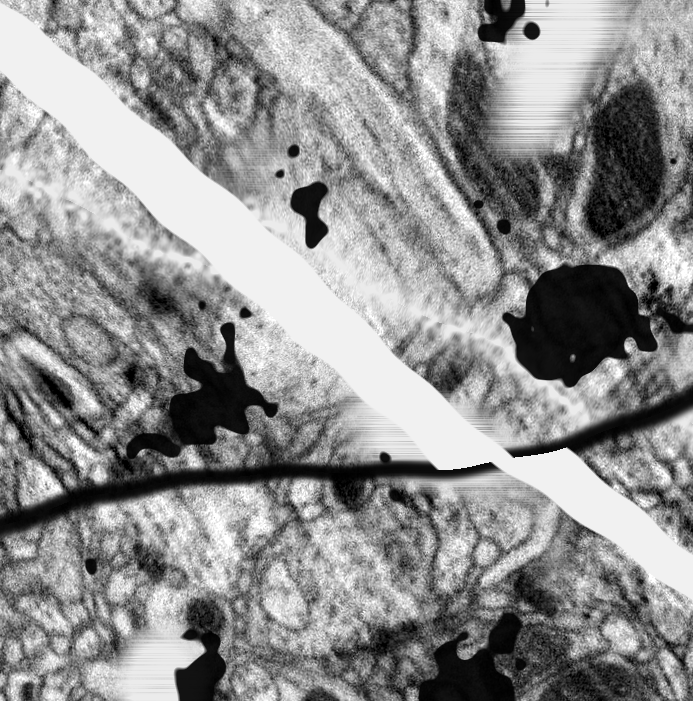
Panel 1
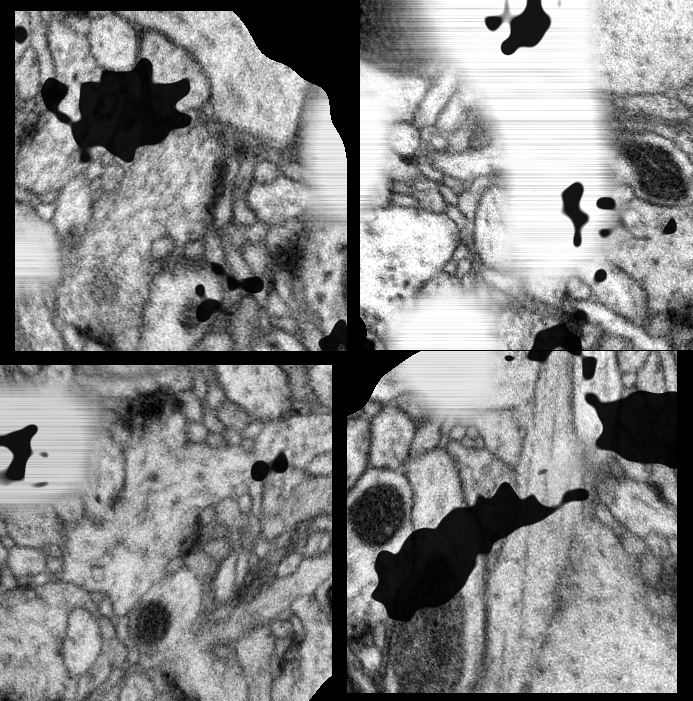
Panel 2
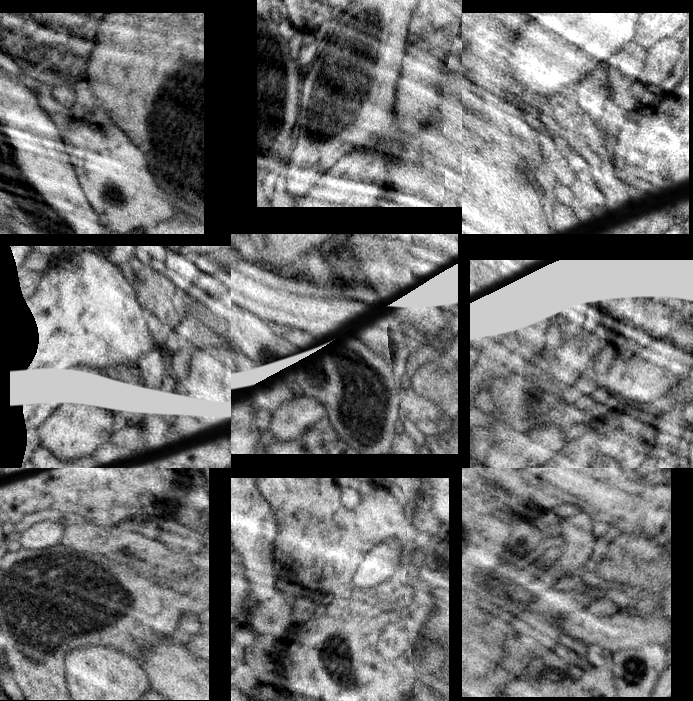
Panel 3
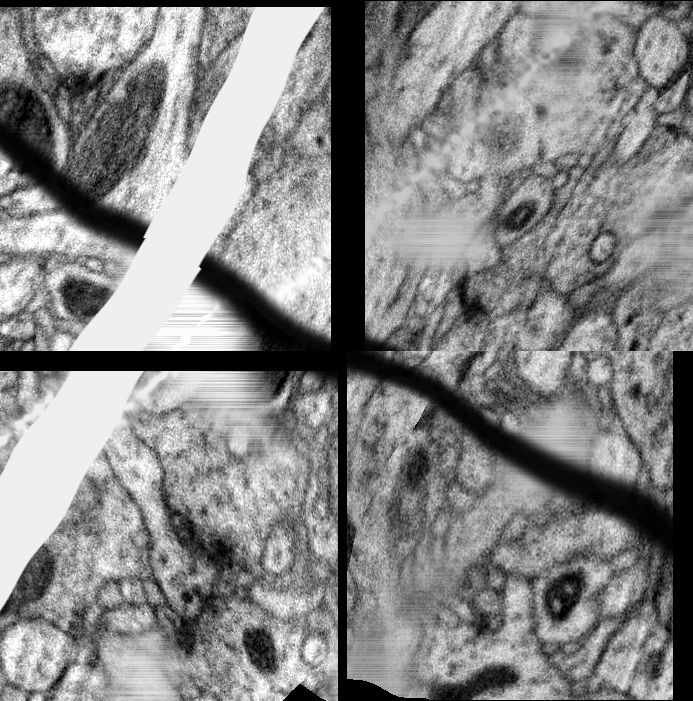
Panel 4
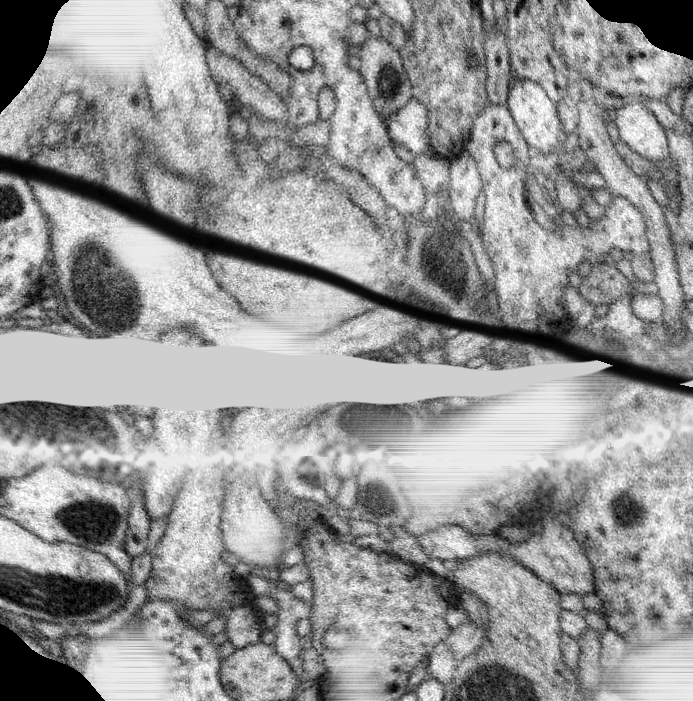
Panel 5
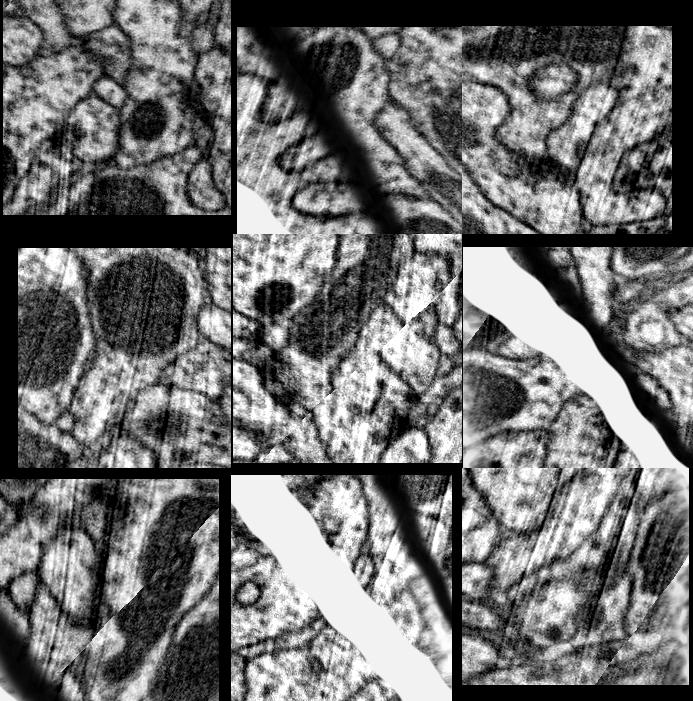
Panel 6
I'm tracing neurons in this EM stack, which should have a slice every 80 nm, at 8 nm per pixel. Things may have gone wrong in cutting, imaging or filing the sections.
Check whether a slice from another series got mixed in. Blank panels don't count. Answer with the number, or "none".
6

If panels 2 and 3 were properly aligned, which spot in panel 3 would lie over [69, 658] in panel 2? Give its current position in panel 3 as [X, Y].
[365, 564]

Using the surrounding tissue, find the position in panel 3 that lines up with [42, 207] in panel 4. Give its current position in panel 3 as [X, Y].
[229, 273]

